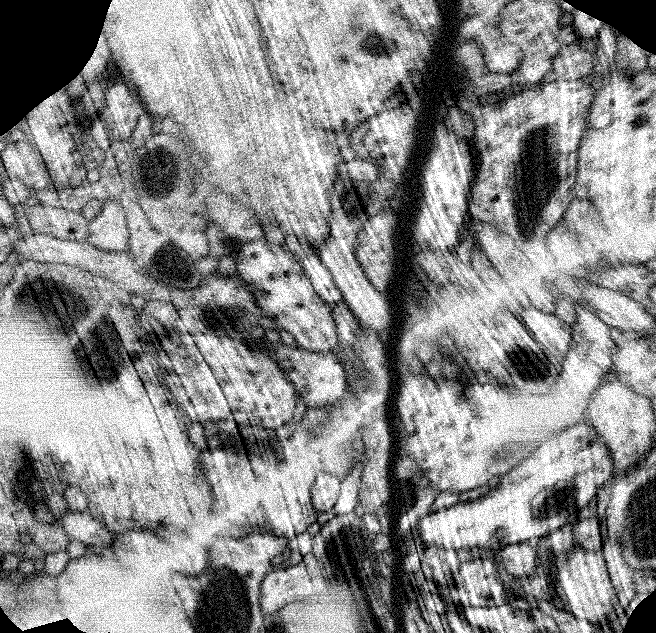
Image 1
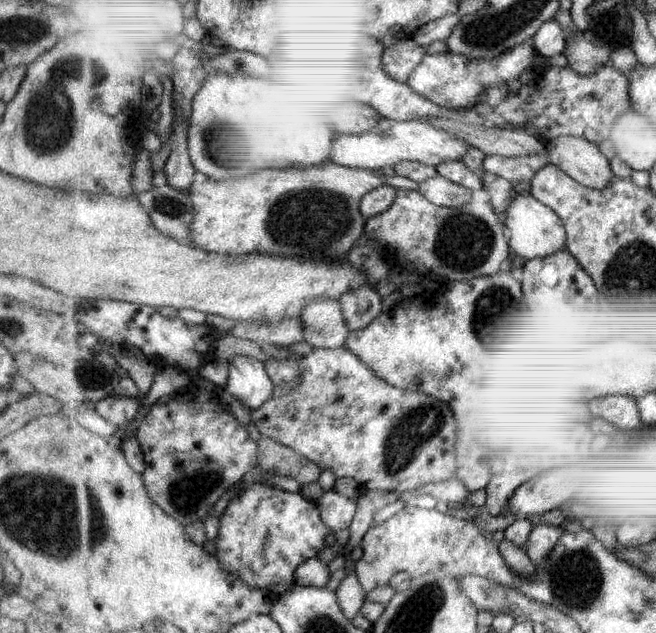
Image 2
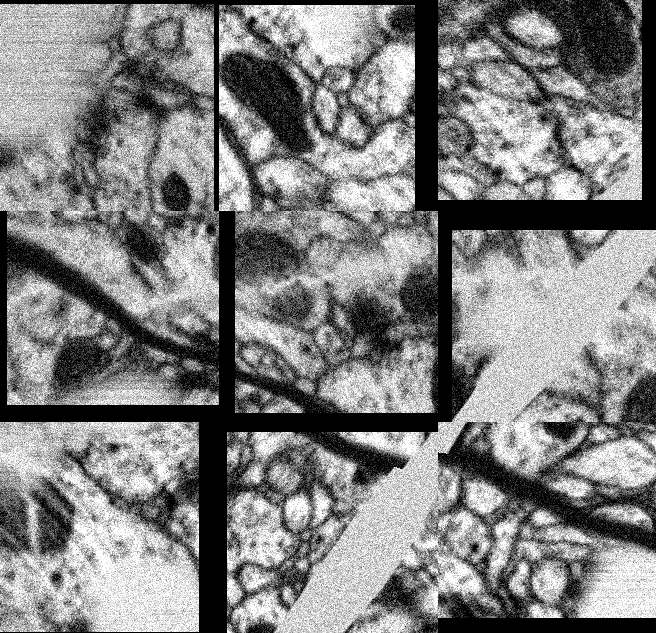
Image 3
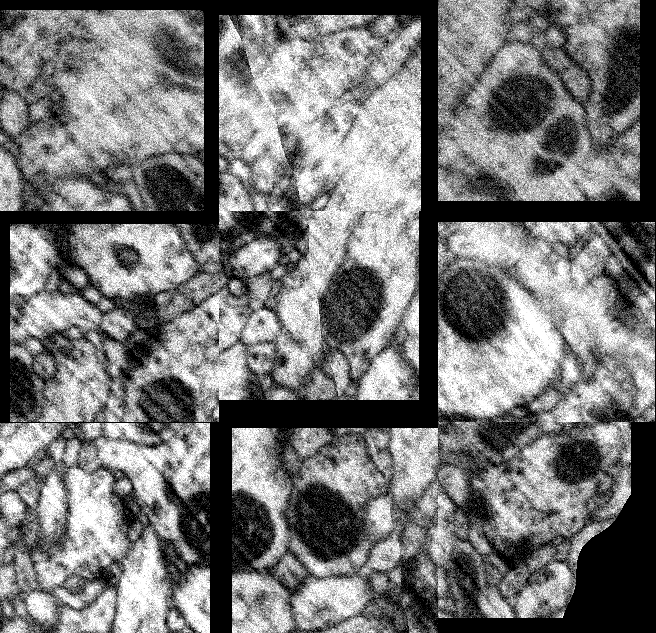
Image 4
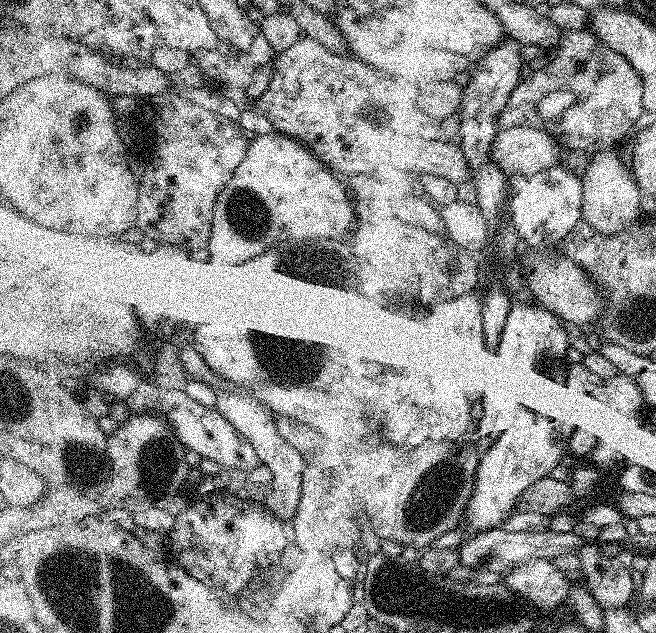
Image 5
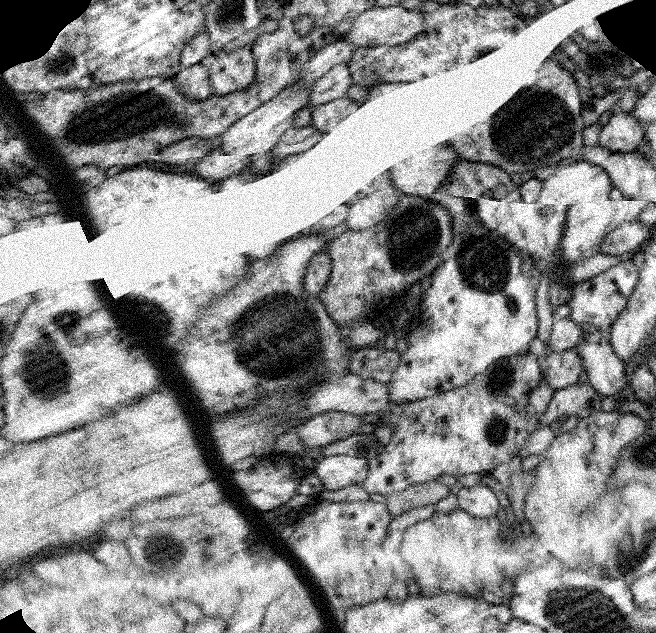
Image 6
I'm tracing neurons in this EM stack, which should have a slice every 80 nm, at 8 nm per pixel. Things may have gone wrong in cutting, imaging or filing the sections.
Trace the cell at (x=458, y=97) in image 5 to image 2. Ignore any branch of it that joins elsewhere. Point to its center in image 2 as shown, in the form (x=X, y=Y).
(x=402, y=59)

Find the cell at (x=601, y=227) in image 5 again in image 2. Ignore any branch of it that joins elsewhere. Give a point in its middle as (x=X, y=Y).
(x=582, y=160)

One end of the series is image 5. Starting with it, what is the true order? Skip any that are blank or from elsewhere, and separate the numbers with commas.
5, 1, 3, 6, 2, 4

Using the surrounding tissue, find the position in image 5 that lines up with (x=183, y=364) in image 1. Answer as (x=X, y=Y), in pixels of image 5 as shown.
(x=196, y=557)

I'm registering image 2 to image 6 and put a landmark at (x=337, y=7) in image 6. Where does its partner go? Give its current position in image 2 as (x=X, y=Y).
(x=572, y=119)

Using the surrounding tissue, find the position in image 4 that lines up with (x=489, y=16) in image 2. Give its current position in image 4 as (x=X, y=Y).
(x=475, y=578)

